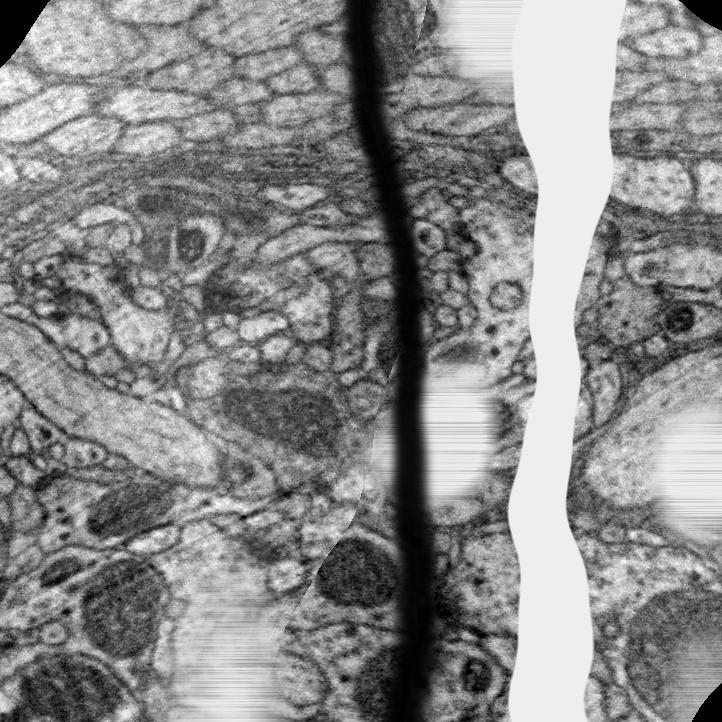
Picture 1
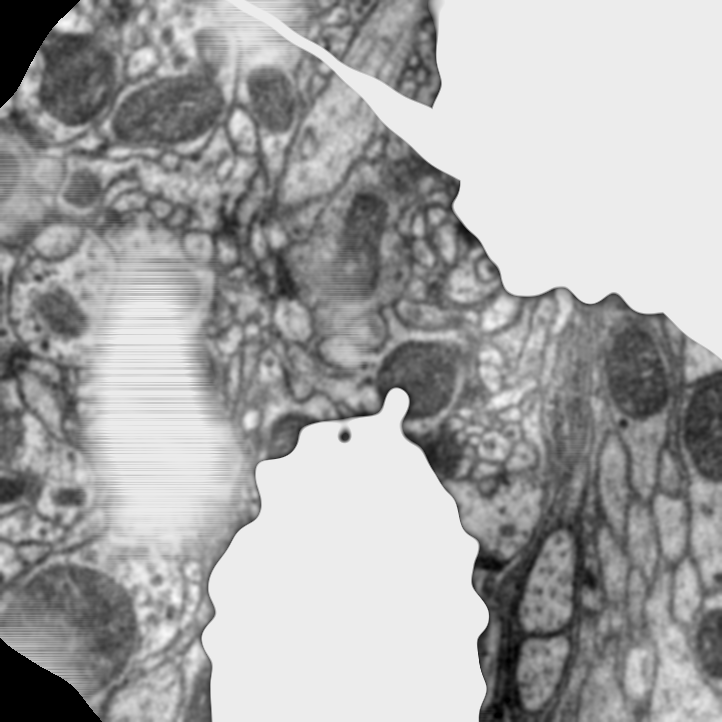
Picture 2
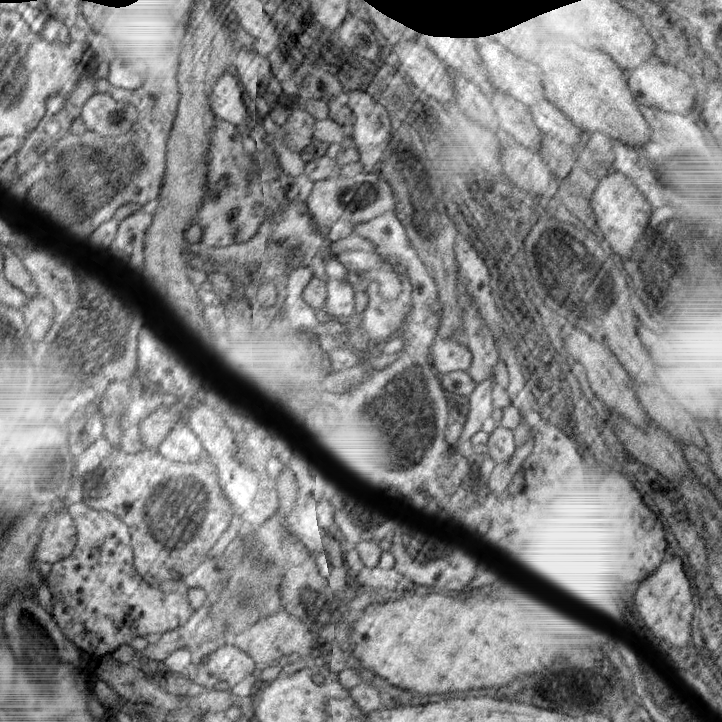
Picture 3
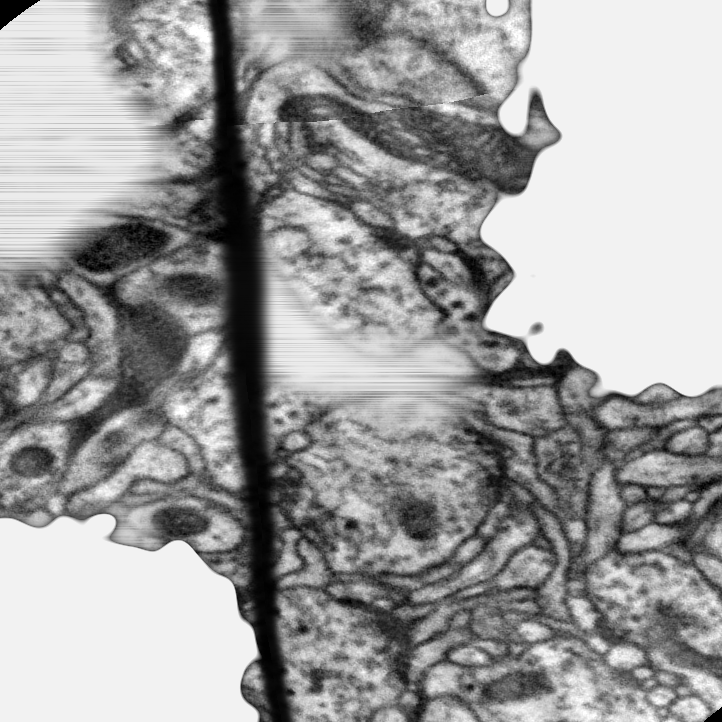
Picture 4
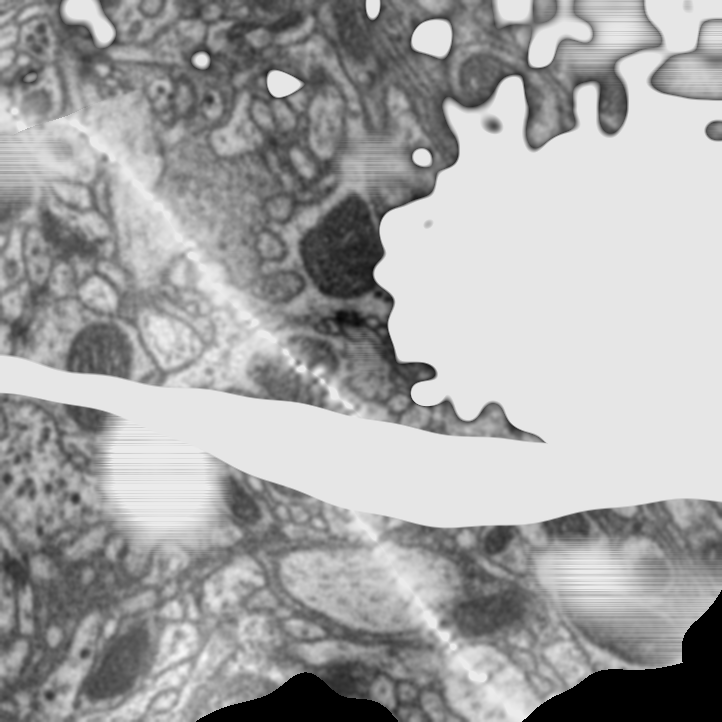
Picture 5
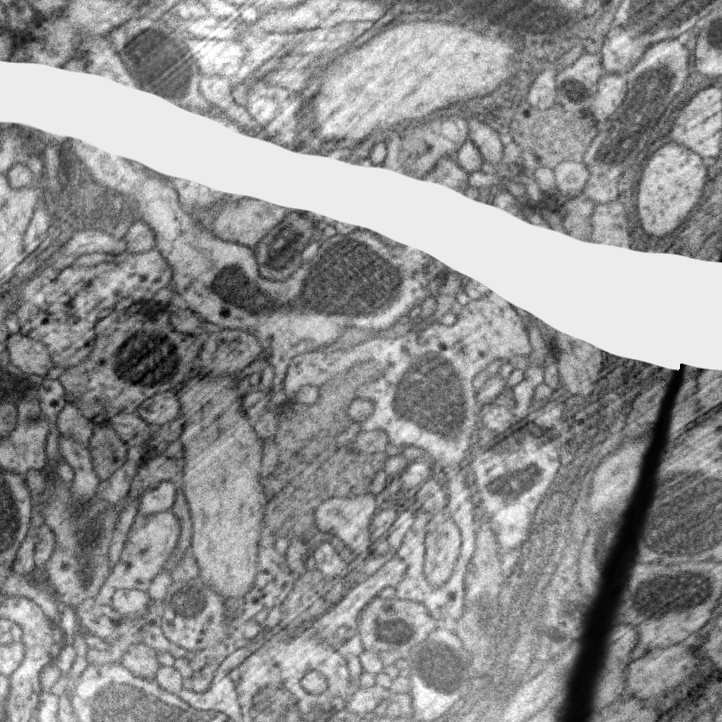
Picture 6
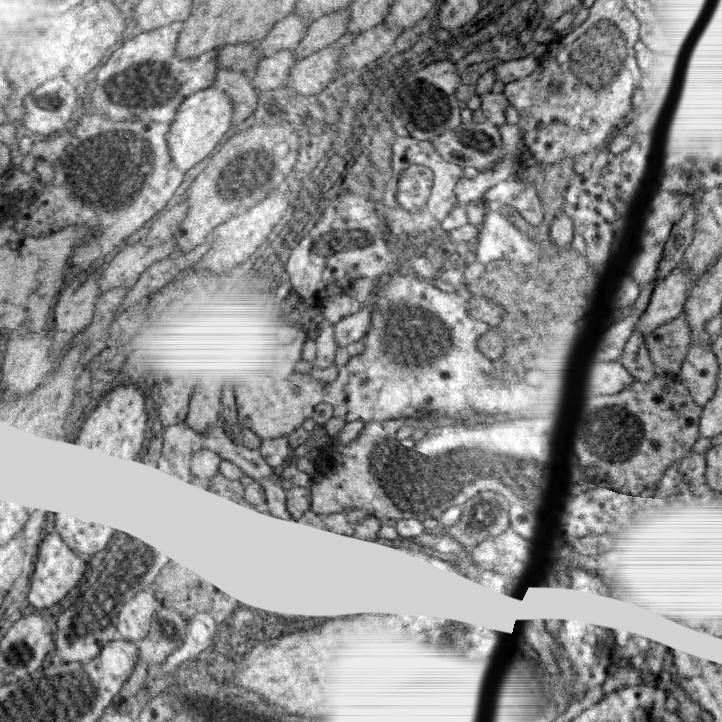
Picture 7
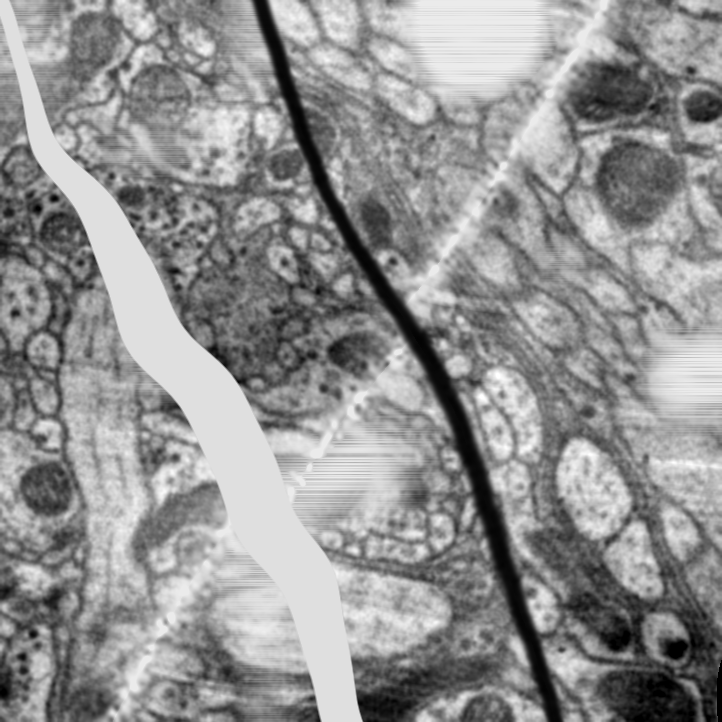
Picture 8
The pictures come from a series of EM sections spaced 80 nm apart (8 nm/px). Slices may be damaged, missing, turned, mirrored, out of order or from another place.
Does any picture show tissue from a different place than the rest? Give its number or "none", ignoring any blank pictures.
4

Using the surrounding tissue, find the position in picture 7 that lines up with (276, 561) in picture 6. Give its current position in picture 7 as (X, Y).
(586, 220)

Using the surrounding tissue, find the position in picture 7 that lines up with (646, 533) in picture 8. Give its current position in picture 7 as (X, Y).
(43, 553)

